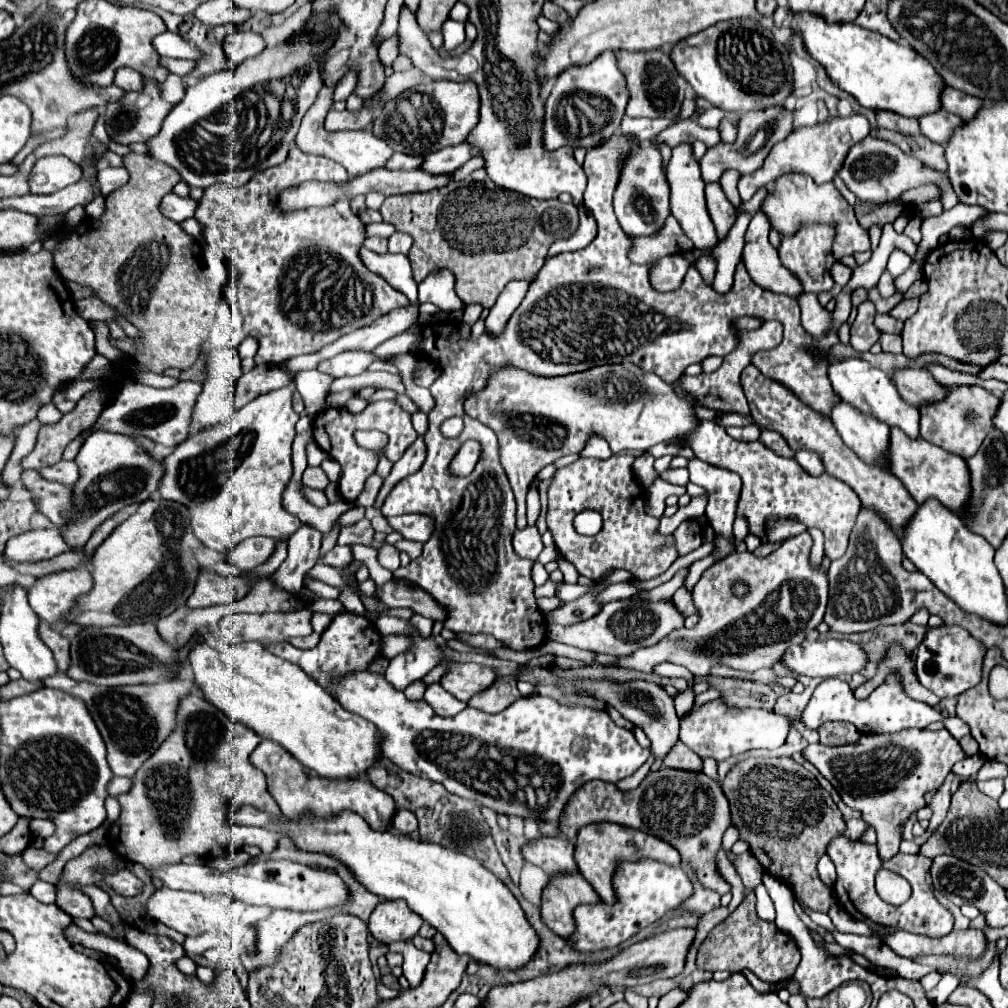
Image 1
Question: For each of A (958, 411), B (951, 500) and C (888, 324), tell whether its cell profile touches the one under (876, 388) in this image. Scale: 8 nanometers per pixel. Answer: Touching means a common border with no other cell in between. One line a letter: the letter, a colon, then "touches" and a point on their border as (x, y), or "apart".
A: touches (919, 421)
B: touches (904, 431)
C: apart

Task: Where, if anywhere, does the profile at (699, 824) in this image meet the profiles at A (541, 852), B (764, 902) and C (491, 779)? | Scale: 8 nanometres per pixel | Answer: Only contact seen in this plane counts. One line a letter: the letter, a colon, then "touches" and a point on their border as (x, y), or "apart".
A: touches (566, 837)
B: apart
C: touches (580, 787)

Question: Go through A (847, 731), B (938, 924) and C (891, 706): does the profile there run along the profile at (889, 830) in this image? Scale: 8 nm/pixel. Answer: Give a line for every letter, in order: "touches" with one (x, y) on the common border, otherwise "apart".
A: touches (829, 746)
B: touches (880, 857)
C: touches (894, 731)

